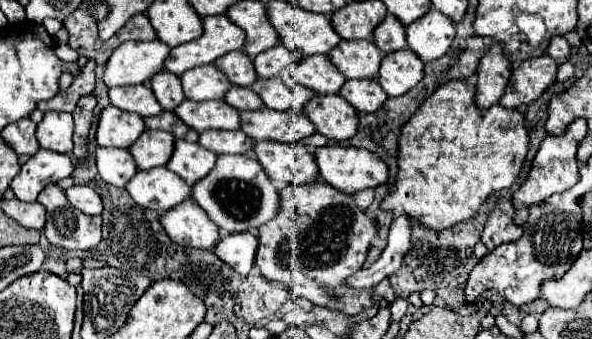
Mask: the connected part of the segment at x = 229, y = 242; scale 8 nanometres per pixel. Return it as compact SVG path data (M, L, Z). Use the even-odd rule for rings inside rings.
M231 233L219 239L213 247L213 253L227 265L233 267L235 273L247 275L253 267L257 251L257 237L253 233Z

